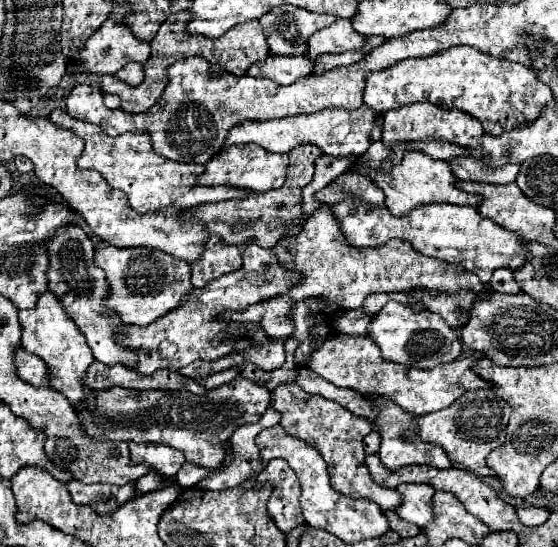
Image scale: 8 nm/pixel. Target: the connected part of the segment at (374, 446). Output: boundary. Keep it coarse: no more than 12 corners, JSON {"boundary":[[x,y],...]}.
{"boundary":[[373,431],[365,437],[363,447],[367,453],[377,453],[381,435]]}

